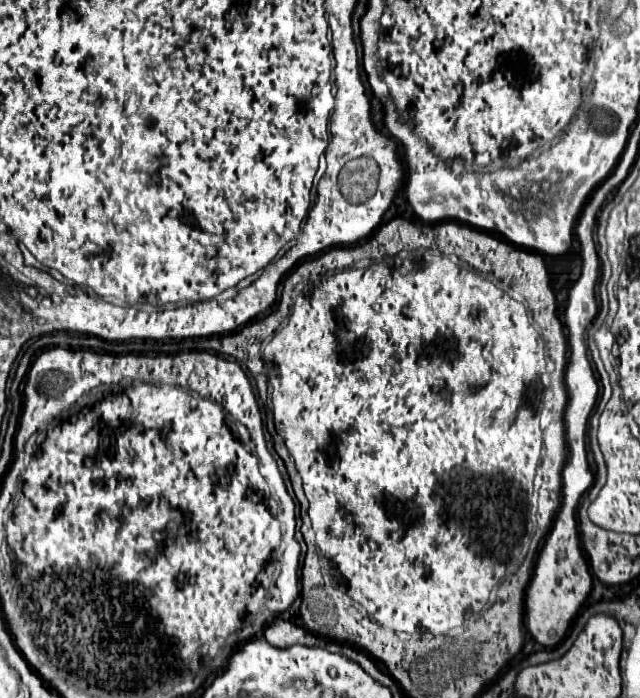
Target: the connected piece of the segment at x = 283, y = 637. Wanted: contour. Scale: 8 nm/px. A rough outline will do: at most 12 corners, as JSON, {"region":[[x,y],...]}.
{"region":[[273,622],[265,640],[273,646],[305,644],[307,632],[287,622]]}

